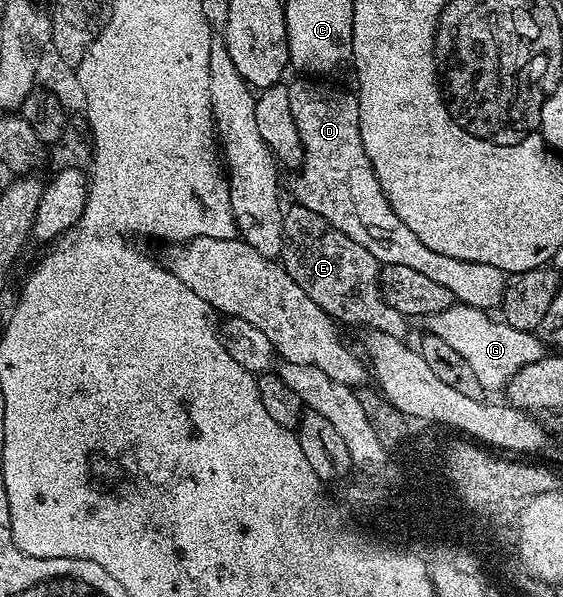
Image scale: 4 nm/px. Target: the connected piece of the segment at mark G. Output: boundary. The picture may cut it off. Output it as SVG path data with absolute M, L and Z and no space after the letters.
M455 304L444 308L444 312L430 314L424 320L424 326L430 334L435 334L454 354L459 354L470 365L474 373L473 381L483 391L501 391L524 368L524 364L532 364L544 356L542 342L537 333L528 330L513 330L507 322L490 319L485 310L477 310L471 306Z

